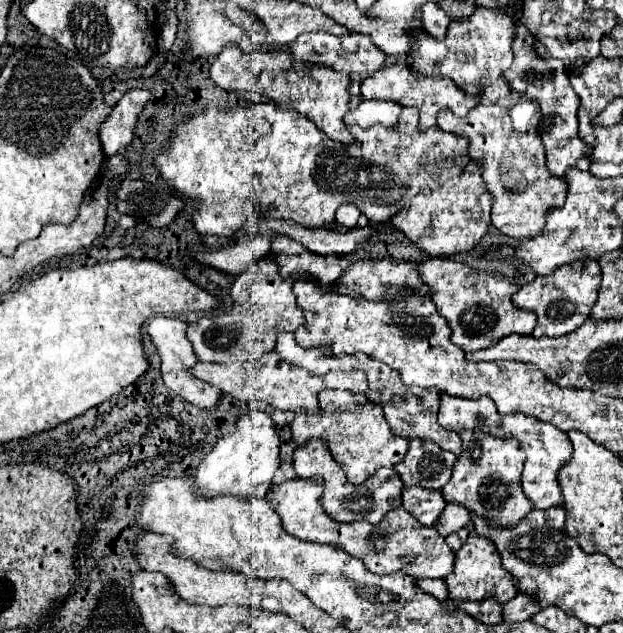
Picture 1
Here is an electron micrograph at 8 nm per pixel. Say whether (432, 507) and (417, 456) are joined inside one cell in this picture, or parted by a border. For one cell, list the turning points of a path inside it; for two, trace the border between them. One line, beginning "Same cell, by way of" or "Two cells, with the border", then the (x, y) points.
Two cells, with the border (404, 488), (408, 488), (411, 486), (421, 486), (421, 488), (426, 488), (429, 490), (442, 491)

